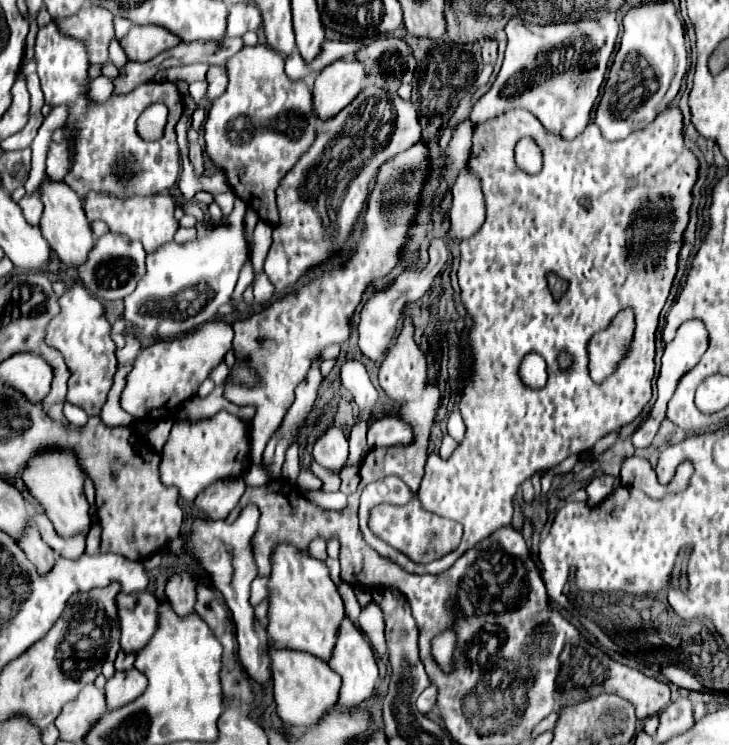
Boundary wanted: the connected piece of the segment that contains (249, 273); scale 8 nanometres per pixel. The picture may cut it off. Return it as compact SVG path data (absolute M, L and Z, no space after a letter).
M250 258L250 260L248 260L248 262L246 262L242 267L238 282L231 297L234 308L236 308L238 302L241 300L244 288L246 288L250 282L253 282L253 279L253 265Z

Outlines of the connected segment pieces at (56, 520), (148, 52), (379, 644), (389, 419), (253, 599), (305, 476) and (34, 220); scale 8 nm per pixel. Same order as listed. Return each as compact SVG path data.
M42 452L42 456L34 456L34 460L30 460L22 472L22 480L28 492L44 508L60 536L88 532L90 528L90 506L84 496L84 478L86 472L82 472L78 460L74 460L70 452Z
M134 26L122 40L120 46L128 60L146 62L164 50L178 46L182 40L162 26Z
M372 602L370 608L364 608L358 618L358 626L376 650L378 658L386 656L386 642L384 642L384 618L380 608Z
M386 415L376 418L370 425L367 433L367 442L372 448L400 446L410 446L414 442L414 434L410 424L398 416Z
M256 578L252 582L252 596L250 596L250 604L252 606L258 606L262 600L266 600L266 596L268 596L266 582L268 582L268 578Z
M300 470L296 484L298 484L298 488L300 488L302 492L308 492L308 490L320 490L320 486L322 486L322 482L320 482L310 470Z
M38 190L32 194L32 196L24 196L20 202L20 208L22 208L22 212L24 212L24 218L26 218L26 222L28 224L34 224L34 226L38 226L38 222L40 222L40 216L42 216L42 202L40 202L40 196L38 196Z

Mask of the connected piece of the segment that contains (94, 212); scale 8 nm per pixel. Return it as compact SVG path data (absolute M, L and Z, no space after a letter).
M88 192L84 196L84 212L90 222L102 220L108 224L112 232L126 234L132 240L140 240L146 252L154 252L162 244L174 240L174 234L178 230L178 222L174 220L174 202L172 196L168 194L157 194L141 198L140 196L130 196L126 200L110 194L100 194L100 192Z

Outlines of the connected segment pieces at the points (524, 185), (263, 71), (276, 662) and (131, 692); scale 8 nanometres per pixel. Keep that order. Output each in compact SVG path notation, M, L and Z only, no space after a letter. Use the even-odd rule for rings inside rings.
M666 108L650 126L636 130L618 142L604 140L594 124L588 124L586 130L574 140L562 140L562 136L546 132L540 120L530 112L510 110L504 116L474 128L470 168L482 180L482 190L486 196L486 222L472 238L460 242L460 298L466 312L474 320L474 326L468 332L472 370L468 376L464 376L464 388L460 396L460 412L466 424L466 436L449 459L443 460L434 452L428 455L426 476L420 490L422 506L438 516L460 522L464 526L464 536L458 550L448 552L426 566L410 562L402 552L372 536L368 530L368 512L372 506L382 502L404 505L414 496L397 476L388 476L368 484L360 496L358 512L360 530L366 544L382 556L394 560L402 570L420 576L434 574L434 570L438 574L448 570L454 560L462 556L462 552L474 548L474 544L482 542L486 536L490 536L490 532L512 524L512 498L524 480L532 478L536 472L558 466L572 454L590 450L600 438L634 422L638 412L642 412L642 408L650 402L654 378L654 332L676 275L676 260L682 246L682 232L689 222L690 192L696 182L698 162L685 143L683 116L679 108ZM524 136L534 138L542 150L544 164L540 174L530 176L514 162L514 146ZM646 208L658 210L660 220L670 222L670 230L666 232L666 248L662 248L662 260L658 260L658 268L642 268L642 264L634 264L634 260L626 256L626 244L630 244L632 238L632 224ZM548 274L556 274L568 282L568 292L560 302L554 302L552 294L548 294ZM622 308L632 308L636 314L632 350L622 360L616 374L598 386L588 374L586 344L590 342L590 336L604 330ZM560 350L568 350L574 356L574 364L566 372L560 372L556 362ZM528 352L538 352L546 360L548 382L544 390L528 390L520 384L516 372Z
M256 44L252 48L242 48L234 58L226 60L228 88L226 92L212 102L212 108L204 122L204 152L226 176L232 192L244 200L260 220L278 226L278 204L276 188L282 182L282 176L300 160L310 144L314 144L314 134L318 128L318 114L314 112L312 92L304 80L290 80L284 74L284 56L274 52L266 44Z
M268 648L270 670L274 682L274 698L278 704L278 716L292 726L312 726L320 716L338 702L340 676L328 668L324 660L306 656L306 652L286 652L286 648Z
M136 668L116 672L106 682L106 706L108 710L122 708L124 704L136 700L146 690L146 676Z

